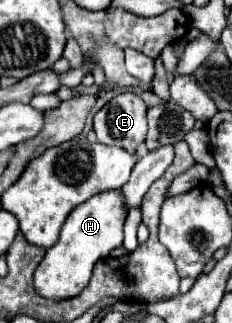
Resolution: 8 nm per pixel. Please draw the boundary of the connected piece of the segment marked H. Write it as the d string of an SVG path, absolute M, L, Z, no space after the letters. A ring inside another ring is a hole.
M122 190L112 192L100 192L86 200L84 204L76 206L70 216L64 222L64 228L60 232L60 240L46 250L44 260L38 264L34 274L34 286L36 292L52 298L72 298L82 292L82 288L90 282L92 268L100 258L106 258L110 250L118 248L122 244L122 228L126 220L126 200Z

